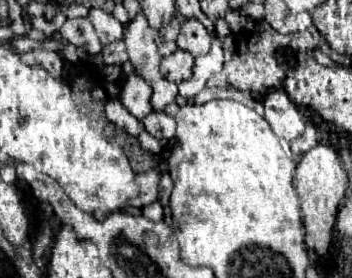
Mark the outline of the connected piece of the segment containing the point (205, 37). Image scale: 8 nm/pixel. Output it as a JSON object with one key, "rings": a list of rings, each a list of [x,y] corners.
{"rings":[[[188,18],[186,22],[182,22],[180,26],[180,36],[176,40],[178,48],[188,52],[190,56],[202,56],[210,50],[210,34],[204,28],[202,22],[198,22],[196,18]]]}

